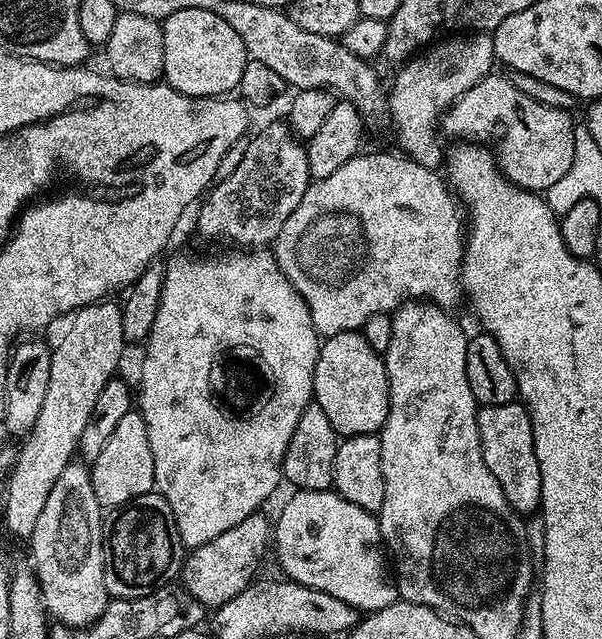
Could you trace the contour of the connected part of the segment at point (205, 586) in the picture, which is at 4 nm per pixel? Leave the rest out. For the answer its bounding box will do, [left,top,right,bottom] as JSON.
[180,511,272,607]

